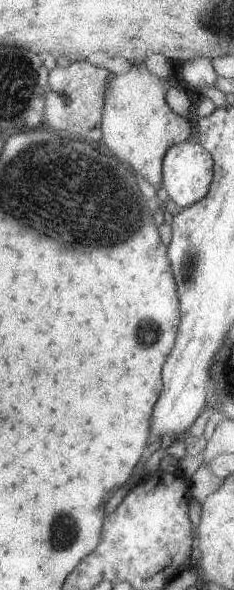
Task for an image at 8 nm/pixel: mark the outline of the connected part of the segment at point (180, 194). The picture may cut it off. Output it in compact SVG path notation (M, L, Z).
M185 141L173 145L163 157L162 164L163 186L169 198L177 206L185 208L201 200L209 190L214 177L214 160L201 143Z

